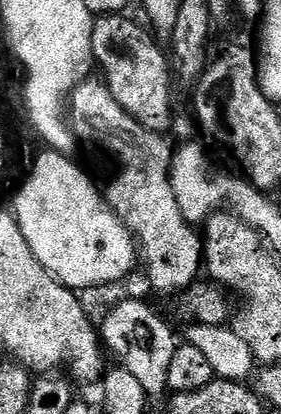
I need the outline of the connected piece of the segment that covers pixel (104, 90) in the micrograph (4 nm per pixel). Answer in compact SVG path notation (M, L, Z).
M84 80L71 91L69 103L71 102L71 130L83 142L92 142L95 146L104 146L109 153L115 154L119 161L119 171L111 178L107 190L105 186L105 201L116 214L122 218L131 237L135 239L138 250L138 257L141 259L141 266L147 269L147 278L155 290L163 294L175 294L192 286L200 277L203 260L203 239L197 233L196 227L182 218L182 210L177 206L174 199L173 188L171 187L171 162L173 146L163 139L163 136L156 136L152 131L145 129L109 92L109 88L102 81L91 82Z

